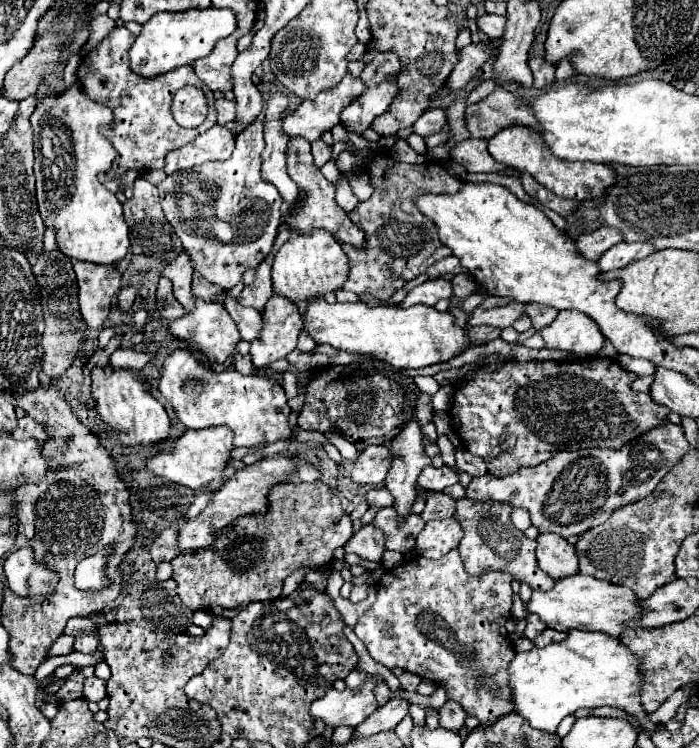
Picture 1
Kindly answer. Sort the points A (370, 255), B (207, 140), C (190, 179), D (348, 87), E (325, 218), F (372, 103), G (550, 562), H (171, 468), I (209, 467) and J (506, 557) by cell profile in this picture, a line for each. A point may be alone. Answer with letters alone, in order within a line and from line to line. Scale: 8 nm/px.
A
B
C
D
E
F
G
H I
J

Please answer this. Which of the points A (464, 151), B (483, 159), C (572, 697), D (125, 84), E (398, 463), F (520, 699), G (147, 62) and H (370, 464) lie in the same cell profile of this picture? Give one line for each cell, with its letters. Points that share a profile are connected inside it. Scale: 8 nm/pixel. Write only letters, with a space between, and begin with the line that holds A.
A B
C F
D
E
G
H

